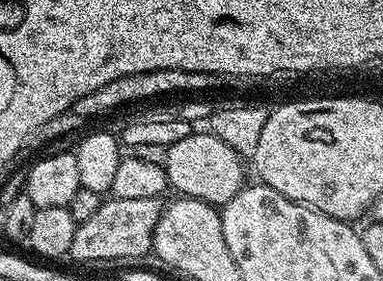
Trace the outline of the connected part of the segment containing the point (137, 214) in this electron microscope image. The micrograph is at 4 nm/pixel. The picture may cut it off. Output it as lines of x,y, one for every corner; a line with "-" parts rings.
108,198
100,203
98,211
76,225
71,259
76,260
136,260
152,248
157,239
162,204
157,198

